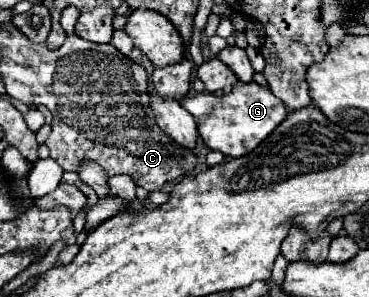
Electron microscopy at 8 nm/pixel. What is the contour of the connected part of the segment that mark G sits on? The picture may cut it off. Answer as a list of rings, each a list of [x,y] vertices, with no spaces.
[[[238,82],[230,94],[222,96],[210,92],[188,96],[180,104],[196,118],[204,144],[210,150],[218,150],[228,158],[240,158],[252,152],[288,114],[286,106],[274,94],[270,94],[270,88],[262,88],[256,82]]]

